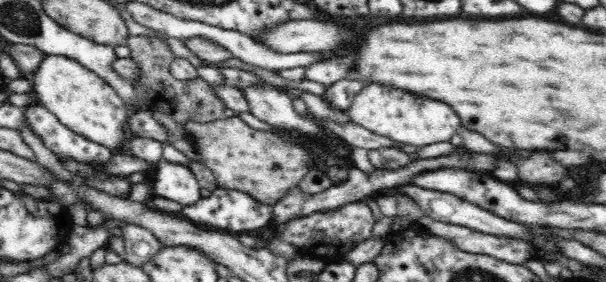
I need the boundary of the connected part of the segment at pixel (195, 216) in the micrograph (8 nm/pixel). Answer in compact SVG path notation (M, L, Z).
M217 187L210 196L201 198L193 205L184 206L177 215L207 229L243 232L249 229L265 227L272 221L274 211L269 204L265 204L265 202L261 202L241 190Z

